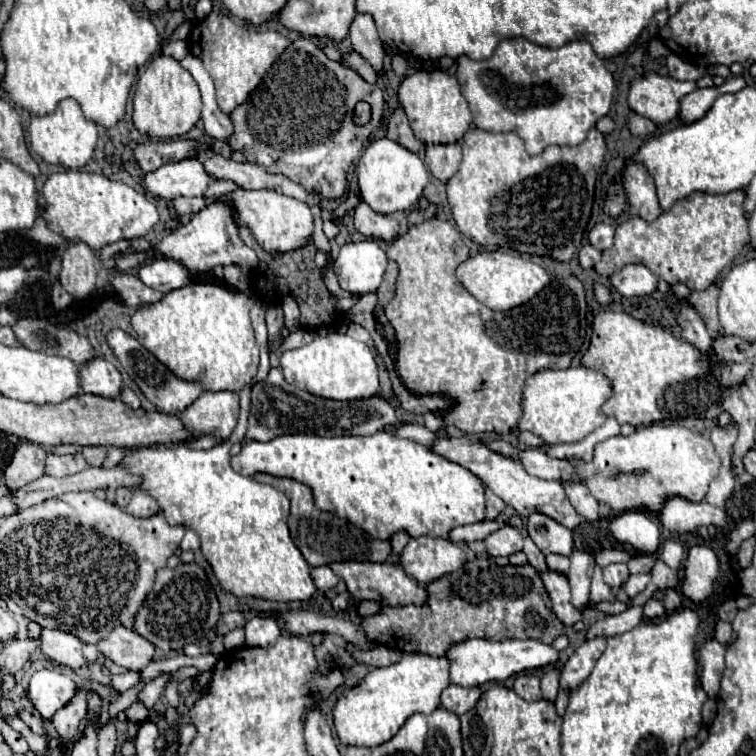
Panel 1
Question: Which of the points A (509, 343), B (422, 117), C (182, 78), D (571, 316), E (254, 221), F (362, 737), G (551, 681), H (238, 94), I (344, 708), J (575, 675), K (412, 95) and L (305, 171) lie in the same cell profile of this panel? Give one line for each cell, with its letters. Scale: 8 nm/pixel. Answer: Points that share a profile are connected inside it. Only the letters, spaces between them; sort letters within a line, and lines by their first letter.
A D
B K
C
E
F I
G
H
J
L

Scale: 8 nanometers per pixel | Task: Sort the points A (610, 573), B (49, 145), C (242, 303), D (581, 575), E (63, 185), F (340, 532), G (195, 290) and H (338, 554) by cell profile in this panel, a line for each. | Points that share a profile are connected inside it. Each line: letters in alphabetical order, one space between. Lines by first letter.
A
B
C G
D
E
F H

